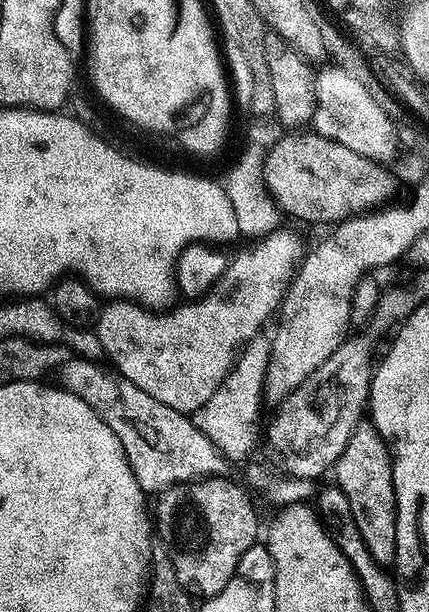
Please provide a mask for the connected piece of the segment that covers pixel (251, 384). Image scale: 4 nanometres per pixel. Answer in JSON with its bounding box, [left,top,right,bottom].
[191,333,271,462]

